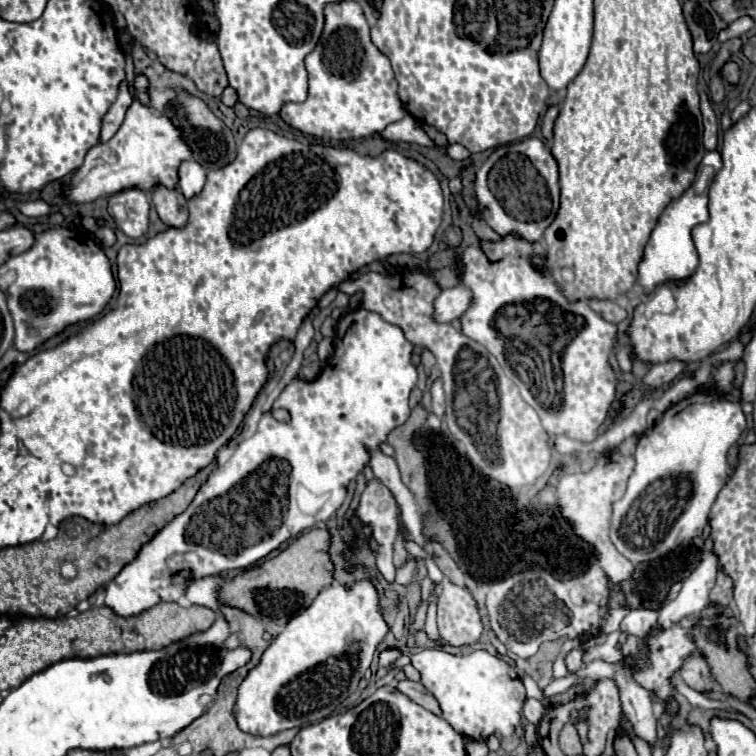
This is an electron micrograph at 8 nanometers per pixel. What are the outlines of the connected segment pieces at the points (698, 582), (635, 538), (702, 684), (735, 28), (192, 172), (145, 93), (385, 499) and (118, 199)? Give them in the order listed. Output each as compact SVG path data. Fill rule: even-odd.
M703 554L701 564L685 580L679 596L659 612L659 628L669 628L669 624L673 624L689 614L701 612L707 606L709 592L715 584L717 566L719 566L717 554Z
M695 392L673 404L655 426L641 434L635 450L635 470L629 476L627 492L613 504L611 516L611 542L627 560L635 564L659 560L667 552L679 548L683 542L703 534L703 528L709 522L711 506L715 504L723 484L729 478L727 452L733 444L737 444L745 428L747 418L737 400L731 402L719 394Z
M689 656L689 660L685 660L685 668L681 668L679 674L687 682L687 686L691 686L697 692L711 692L717 686L717 682L711 676L709 664L699 656Z
M749 18L735 20L735 22L731 22L729 28L725 28L725 32L721 32L721 36L717 36L717 38L719 38L719 42L725 42L725 40L729 40L729 38L735 38L735 36L745 34L751 26L755 26L755 20L749 20Z
M185 160L179 166L179 190L185 198L195 196L205 184L205 170L195 160Z
M135 74L135 80L133 80L133 88L135 88L135 96L141 104L149 106L151 104L151 98L149 98L149 82L143 74Z
M379 480L369 482L365 492L361 494L357 518L361 524L371 528L371 534L379 546L377 568L389 582L393 582L395 566L391 556L393 556L393 542L399 534L399 510L393 494Z
M125 188L108 199L108 212L129 238L139 238L149 226L149 200L141 188Z

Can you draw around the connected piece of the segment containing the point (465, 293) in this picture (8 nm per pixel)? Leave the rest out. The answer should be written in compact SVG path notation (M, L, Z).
M455 286L455 288L447 288L441 292L441 296L437 296L437 304L435 304L435 316L441 322L455 322L457 318L461 318L473 304L473 292L467 286Z

